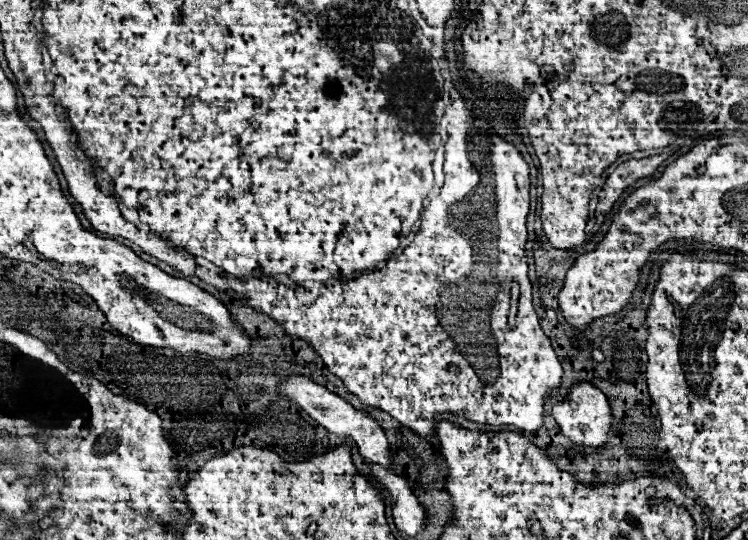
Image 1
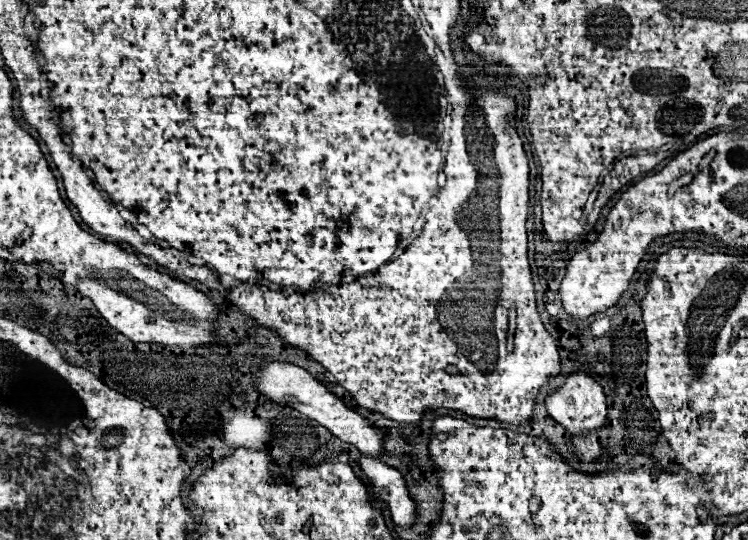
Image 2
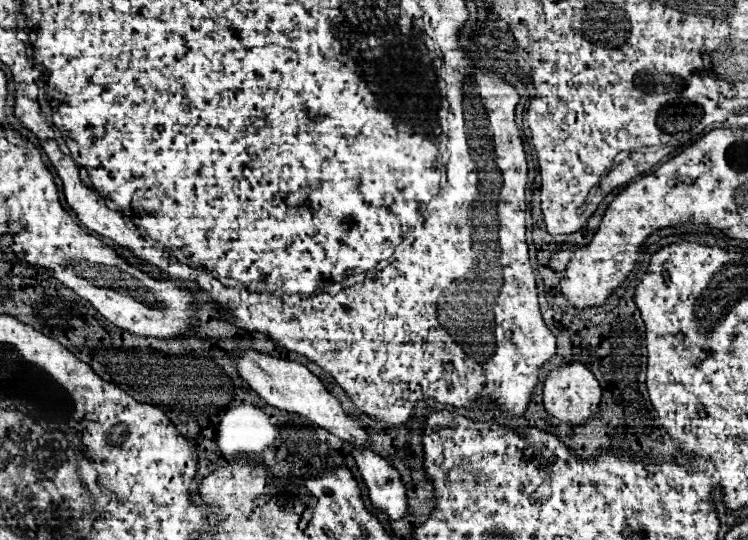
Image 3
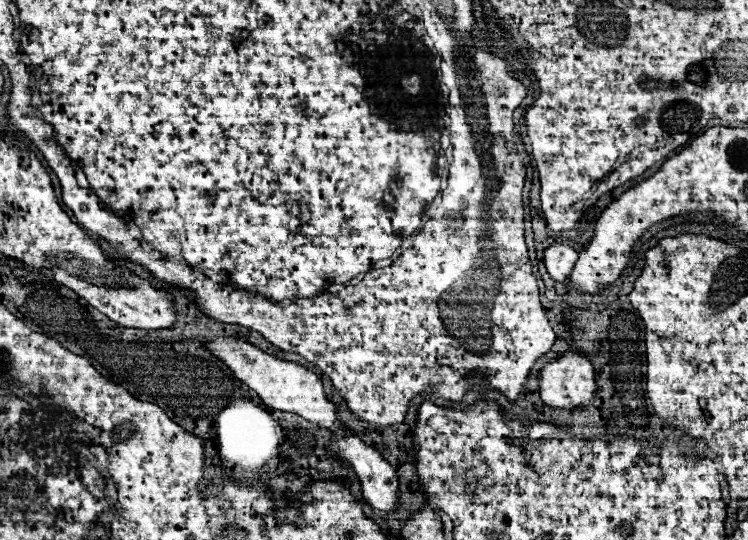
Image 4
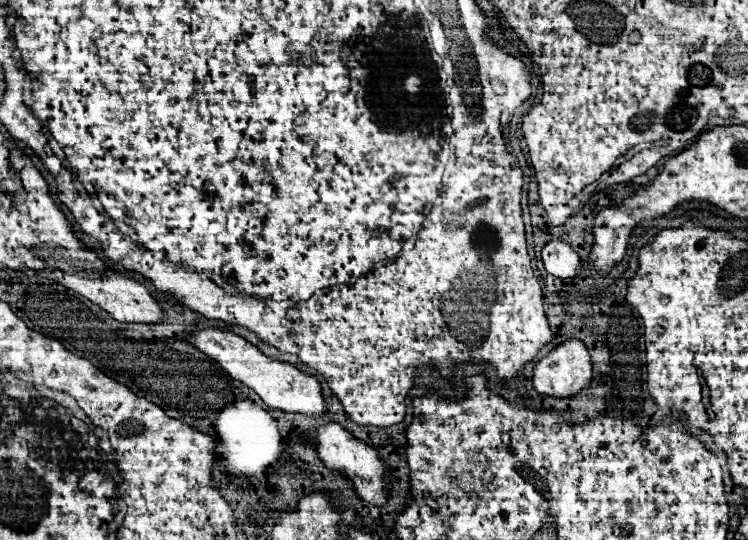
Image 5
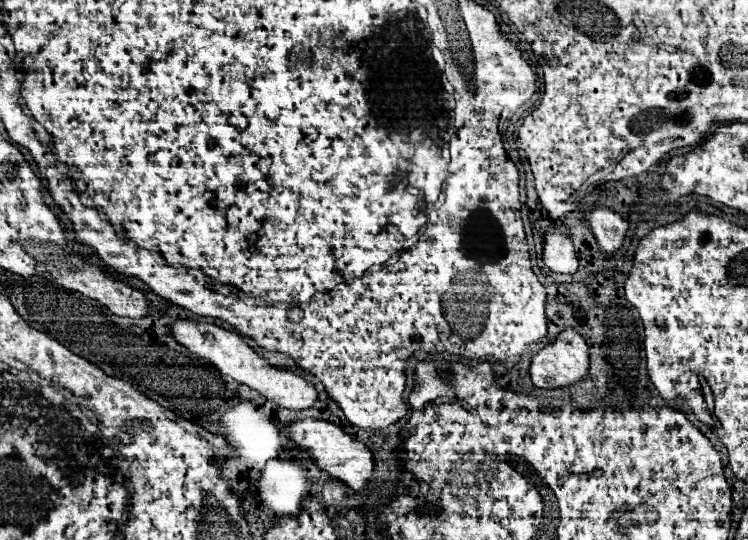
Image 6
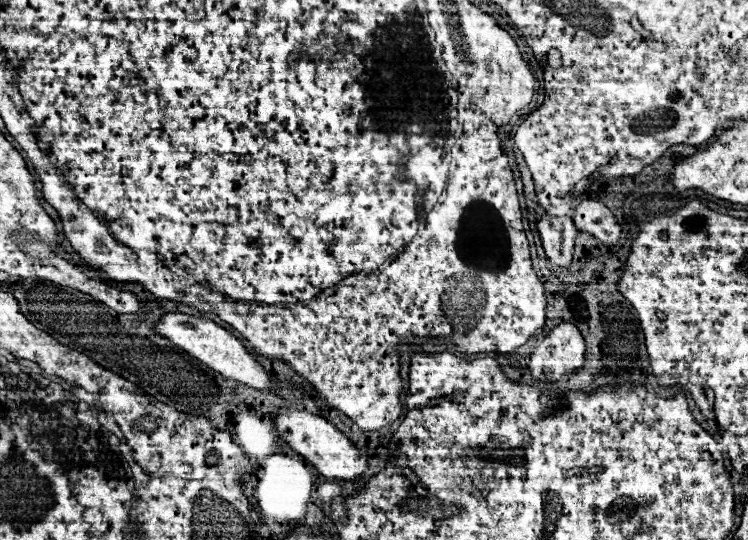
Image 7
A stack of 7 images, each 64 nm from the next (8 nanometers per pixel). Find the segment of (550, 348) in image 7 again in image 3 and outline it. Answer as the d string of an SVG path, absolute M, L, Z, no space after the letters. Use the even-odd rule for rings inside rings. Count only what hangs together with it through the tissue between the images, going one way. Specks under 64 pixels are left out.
M570 362L558 368L552 368L544 380L544 390L542 390L542 398L544 398L544 406L546 410L554 416L560 418L564 422L570 424L582 424L588 418L594 418L600 406L600 398L602 398L602 388L598 384L598 380L594 378L594 374L590 372L590 368L582 362Z

